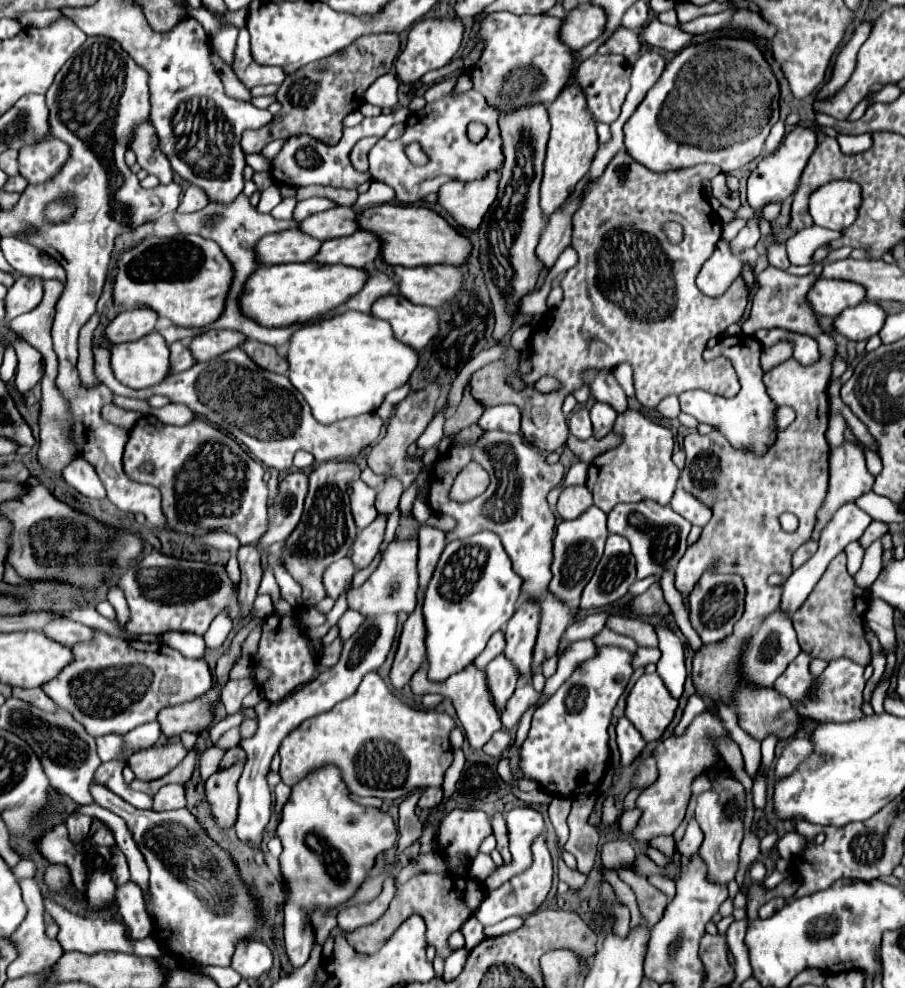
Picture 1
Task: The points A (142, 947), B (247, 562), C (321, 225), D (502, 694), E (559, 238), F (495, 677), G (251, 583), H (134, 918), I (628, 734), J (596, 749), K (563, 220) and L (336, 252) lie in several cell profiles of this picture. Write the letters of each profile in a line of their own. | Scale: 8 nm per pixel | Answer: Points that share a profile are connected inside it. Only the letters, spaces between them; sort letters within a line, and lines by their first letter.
A
B G
C
D F
E K
H
I
J
L

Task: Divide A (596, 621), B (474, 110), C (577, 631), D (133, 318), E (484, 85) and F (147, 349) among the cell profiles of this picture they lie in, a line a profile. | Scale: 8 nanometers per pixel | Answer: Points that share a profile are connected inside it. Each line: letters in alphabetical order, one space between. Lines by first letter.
A C
B
D
E
F

